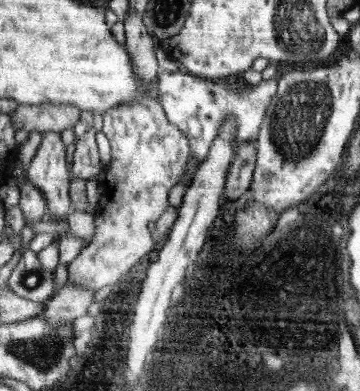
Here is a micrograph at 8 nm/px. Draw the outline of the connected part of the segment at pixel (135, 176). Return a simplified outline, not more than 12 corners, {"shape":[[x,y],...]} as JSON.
{"shape":[[152,97],[105,111],[93,240],[67,267],[113,286],[152,251],[190,140]]}

